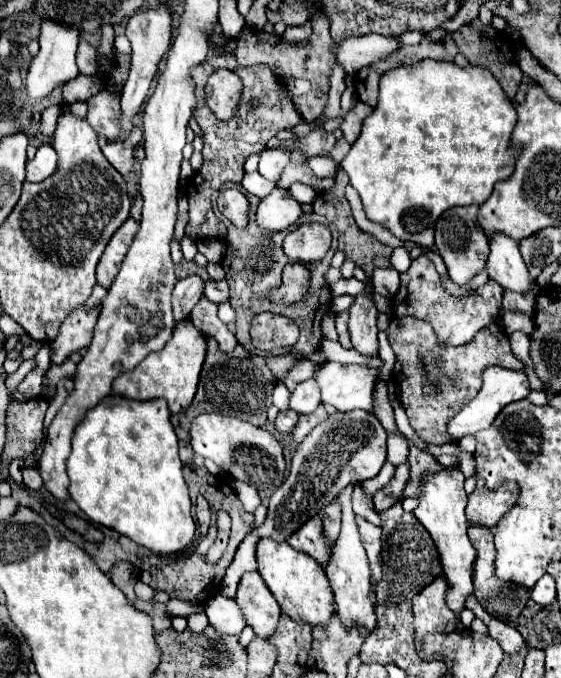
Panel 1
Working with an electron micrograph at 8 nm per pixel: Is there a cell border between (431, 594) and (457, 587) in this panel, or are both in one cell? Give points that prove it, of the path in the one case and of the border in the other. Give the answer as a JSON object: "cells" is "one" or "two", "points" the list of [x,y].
{"cells":"two","points":[[443,576],[446,578],[447,583],[447,591],[445,594],[446,605],[456,614],[456,617],[458,618]]}

